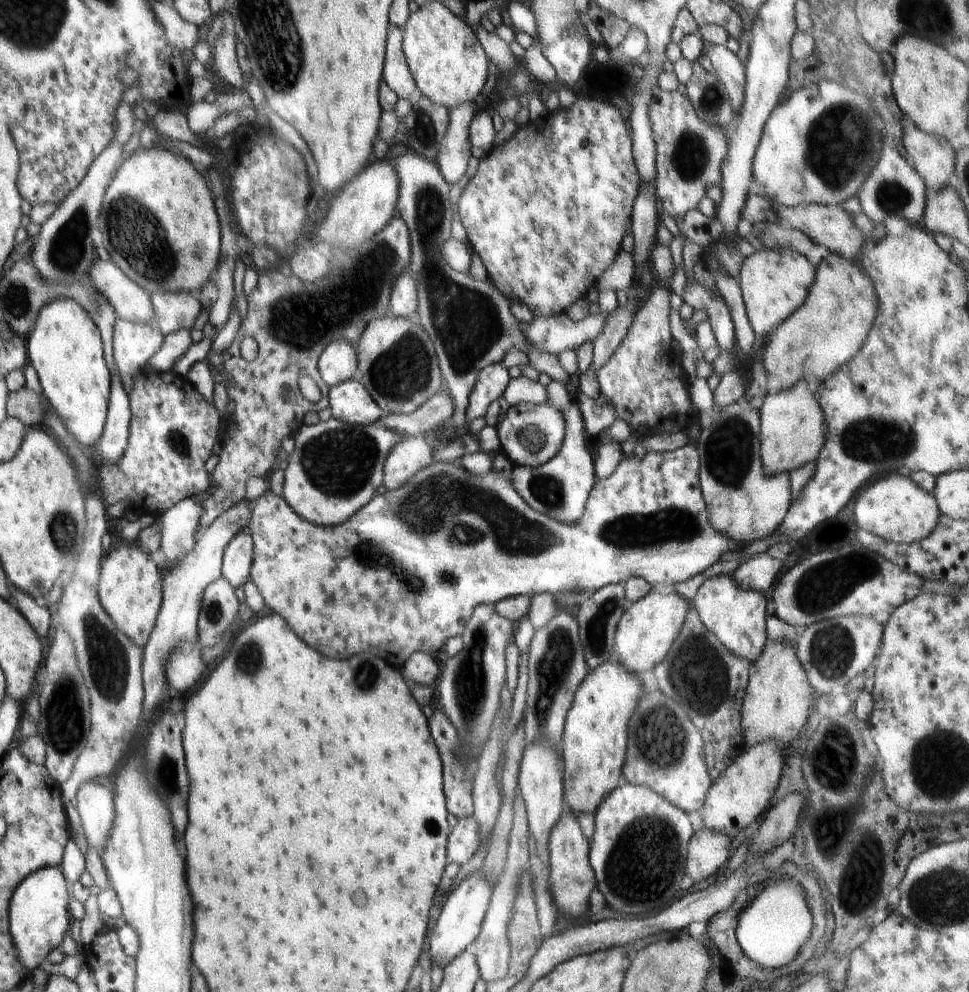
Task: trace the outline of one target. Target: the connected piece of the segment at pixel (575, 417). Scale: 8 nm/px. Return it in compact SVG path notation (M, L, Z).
M566 377L562 383L569 393L570 402L568 408L563 411L566 432L558 454L539 467L515 465L511 474L511 482L516 492L533 511L573 524L584 512L586 501L589 499L591 488L596 484L597 478L593 467L594 462L592 462L592 457L586 448L587 433L583 418L579 404L574 397L576 381Z

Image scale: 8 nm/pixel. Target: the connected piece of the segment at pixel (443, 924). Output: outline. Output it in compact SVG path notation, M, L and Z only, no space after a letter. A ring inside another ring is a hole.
M475 872L462 879L458 888L450 894L427 936L428 954L432 966L444 968L464 951L473 947L493 893L492 888L487 879L479 872Z

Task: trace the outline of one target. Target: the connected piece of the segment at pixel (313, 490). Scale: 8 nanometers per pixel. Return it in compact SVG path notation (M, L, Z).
M333 416L313 426L304 424L293 437L294 453L285 456L282 462L285 471L282 494L290 508L300 518L321 527L341 525L372 500L377 492L376 488L383 484L383 470L388 453L398 441L402 440L394 431L388 430L383 425L382 419L369 425L355 425L335 419Z

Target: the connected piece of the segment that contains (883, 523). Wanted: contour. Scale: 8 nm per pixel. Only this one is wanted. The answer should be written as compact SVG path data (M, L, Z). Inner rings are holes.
M900 473L886 474L866 483L854 496L854 518L858 527L868 529L881 539L895 543L913 543L928 536L941 512L933 493L920 488L911 477Z

